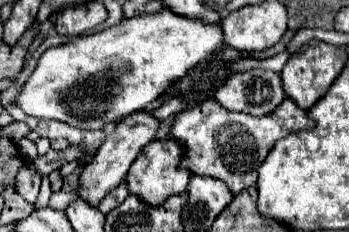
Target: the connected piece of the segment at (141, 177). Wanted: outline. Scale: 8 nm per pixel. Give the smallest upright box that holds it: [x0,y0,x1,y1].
[126,138,190,204]

